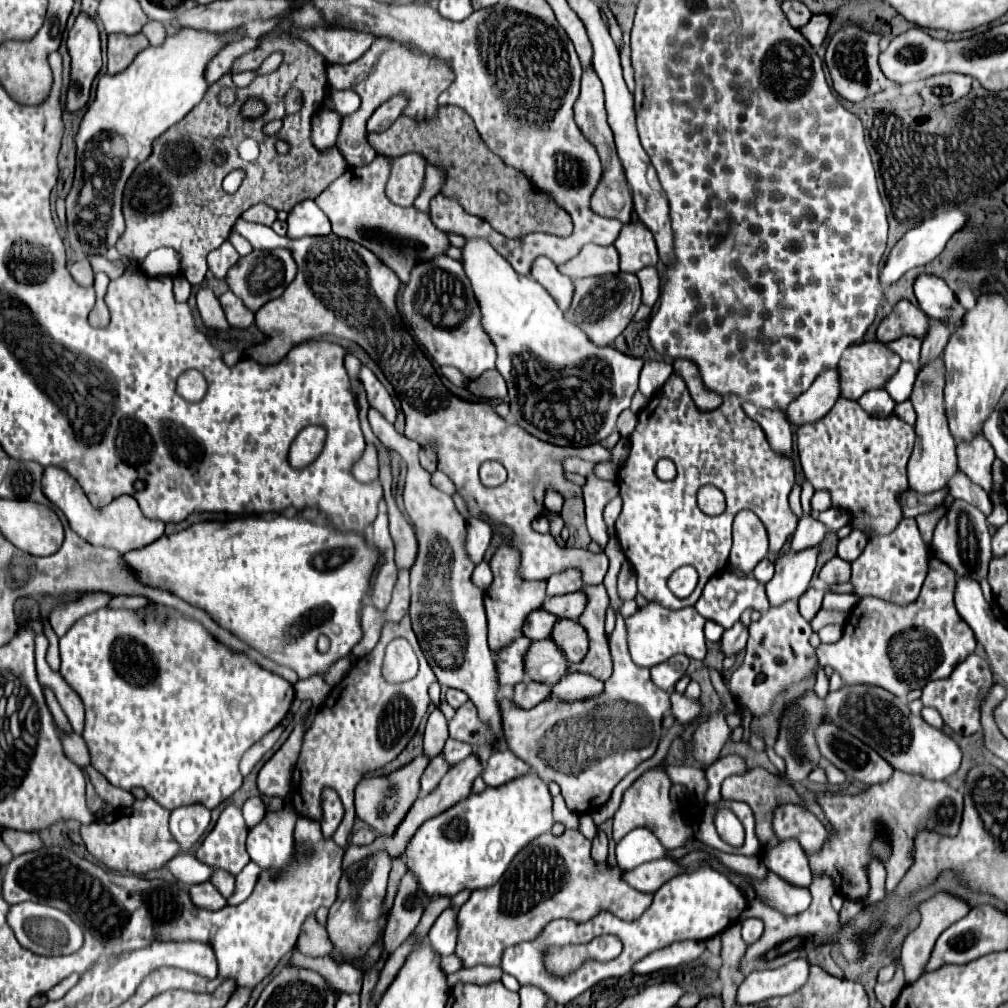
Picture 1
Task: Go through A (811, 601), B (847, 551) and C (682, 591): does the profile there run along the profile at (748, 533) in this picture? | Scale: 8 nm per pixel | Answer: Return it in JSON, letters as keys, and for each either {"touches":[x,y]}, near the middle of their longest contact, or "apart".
{"A":"apart","B":"apart","C":"apart"}

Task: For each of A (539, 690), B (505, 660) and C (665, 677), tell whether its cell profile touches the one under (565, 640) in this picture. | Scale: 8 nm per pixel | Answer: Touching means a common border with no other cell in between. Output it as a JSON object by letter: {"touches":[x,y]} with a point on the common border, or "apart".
{"A":"apart","B":"apart","C":"apart"}

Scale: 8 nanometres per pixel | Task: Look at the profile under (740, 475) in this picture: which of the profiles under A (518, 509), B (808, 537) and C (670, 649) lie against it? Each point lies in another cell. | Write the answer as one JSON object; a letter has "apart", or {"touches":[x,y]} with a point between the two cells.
{"A":{"touches":[628,451]},"B":{"touches":[794,530]},"C":{"touches":[669,607]}}

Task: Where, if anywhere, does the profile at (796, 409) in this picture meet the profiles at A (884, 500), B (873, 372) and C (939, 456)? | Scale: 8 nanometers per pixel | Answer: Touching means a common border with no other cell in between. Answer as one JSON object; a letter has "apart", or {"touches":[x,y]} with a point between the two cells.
{"A":{"touches":[821,417]},"B":{"touches":[839,381]},"C":"apart"}

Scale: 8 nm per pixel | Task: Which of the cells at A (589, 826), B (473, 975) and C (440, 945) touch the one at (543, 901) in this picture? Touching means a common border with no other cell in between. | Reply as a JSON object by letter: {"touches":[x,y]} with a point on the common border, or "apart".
{"A":{"touches":[584,835]},"B":{"touches":[481,964]},"C":{"touches":[457,931]}}

